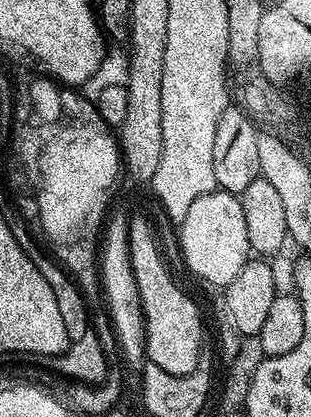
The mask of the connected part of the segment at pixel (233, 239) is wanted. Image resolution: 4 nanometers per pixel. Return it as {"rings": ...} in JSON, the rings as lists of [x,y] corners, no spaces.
{"rings":[[[221,189],[208,193],[204,197],[196,197],[192,205],[188,205],[184,221],[180,224],[178,241],[182,244],[182,262],[185,270],[199,275],[206,283],[218,289],[225,289],[244,269],[246,260],[251,258],[248,241],[248,225],[244,225],[244,209],[239,196]]]}

